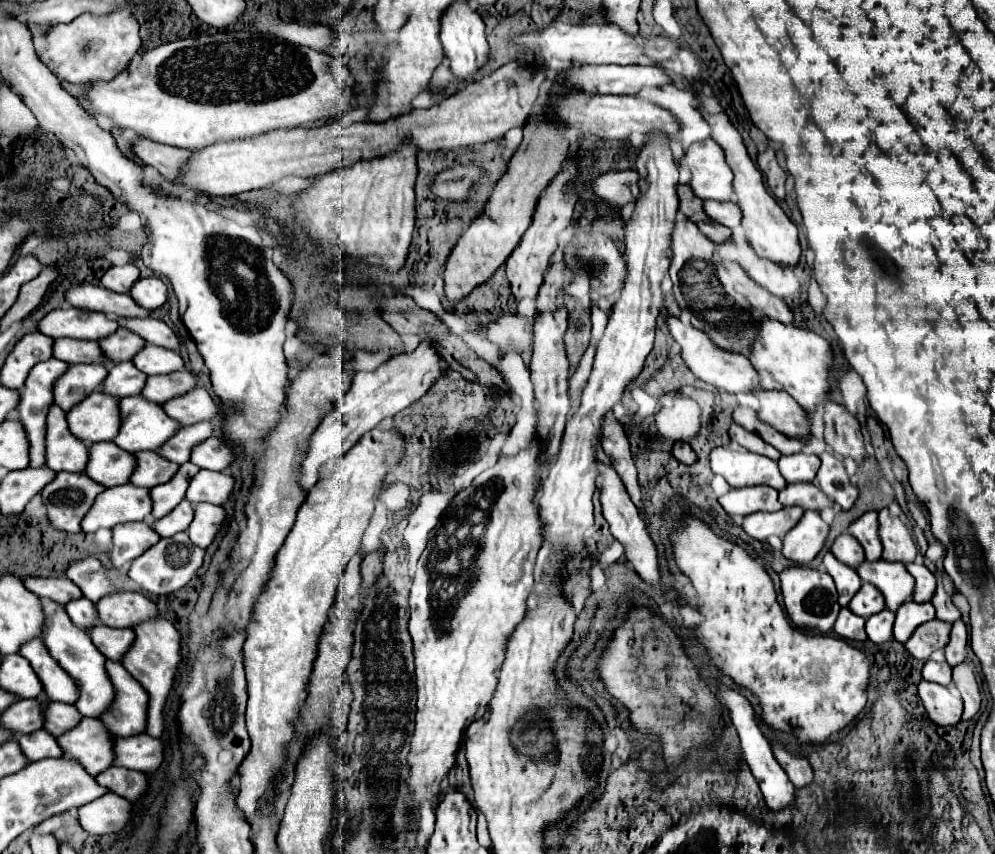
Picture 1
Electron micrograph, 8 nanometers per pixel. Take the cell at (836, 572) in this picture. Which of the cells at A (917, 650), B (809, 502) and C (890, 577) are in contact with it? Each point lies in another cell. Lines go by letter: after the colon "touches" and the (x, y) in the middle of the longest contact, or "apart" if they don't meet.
A: apart
B: apart
C: touches (858, 575)

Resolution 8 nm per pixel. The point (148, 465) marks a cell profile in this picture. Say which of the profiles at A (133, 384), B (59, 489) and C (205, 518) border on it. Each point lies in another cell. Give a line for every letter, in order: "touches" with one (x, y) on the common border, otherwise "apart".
A: apart
B: apart
C: apart

